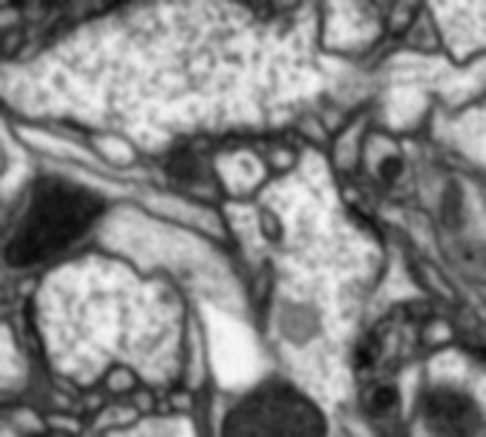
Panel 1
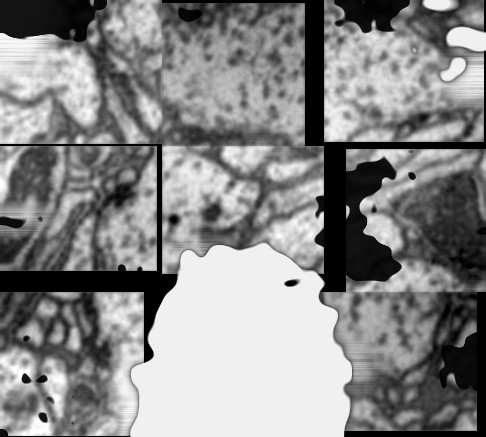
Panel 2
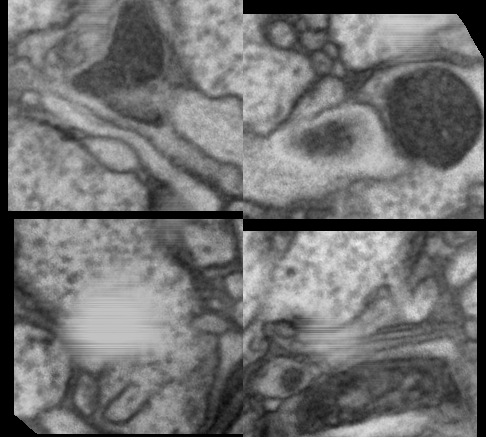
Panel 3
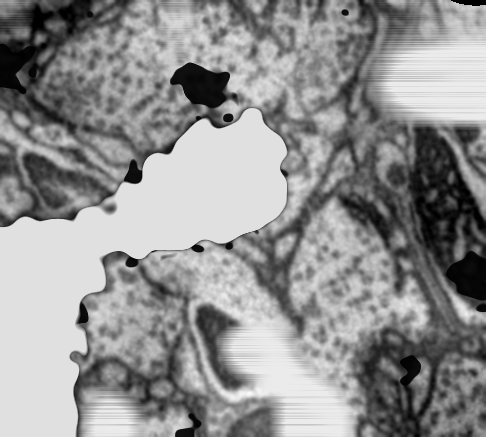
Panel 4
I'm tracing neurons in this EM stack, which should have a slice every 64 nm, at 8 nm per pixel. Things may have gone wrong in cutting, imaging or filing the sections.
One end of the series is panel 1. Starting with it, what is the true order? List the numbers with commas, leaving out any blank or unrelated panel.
1, 2, 3, 4

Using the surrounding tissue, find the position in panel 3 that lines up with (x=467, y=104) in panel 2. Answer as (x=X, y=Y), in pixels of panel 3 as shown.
(x=22, y=102)

